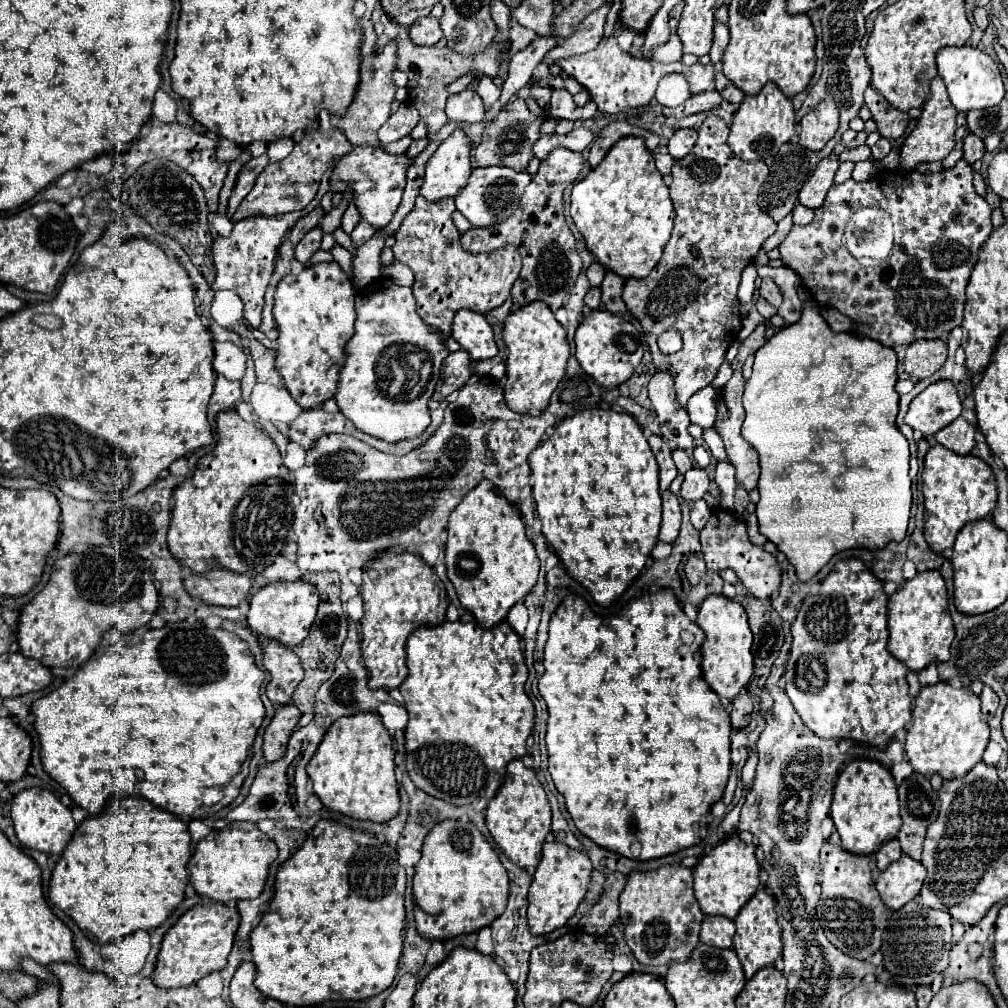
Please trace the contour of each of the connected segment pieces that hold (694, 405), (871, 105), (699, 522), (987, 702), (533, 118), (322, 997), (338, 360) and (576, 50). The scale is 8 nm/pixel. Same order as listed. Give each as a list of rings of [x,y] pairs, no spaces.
[[[706,386],[700,392],[696,392],[688,400],[686,412],[690,414],[692,424],[698,424],[702,428],[714,426],[714,422],[716,422],[716,390],[712,386]]]
[[[868,86],[866,94],[864,94],[864,102],[868,106],[868,110],[872,112],[872,120],[878,126],[878,134],[886,140],[896,140],[904,134],[906,126],[908,126],[908,114],[892,108],[890,104],[886,104],[886,100],[872,88]]]
[[[696,500],[694,504],[692,504],[692,512],[690,512],[690,518],[692,518],[692,524],[694,524],[694,528],[704,528],[706,526],[706,520],[710,518],[710,514],[712,514],[712,510],[708,508],[708,504],[706,504],[706,500]]]
[[[984,686],[982,694],[980,694],[980,700],[982,700],[982,714],[988,718],[992,718],[996,714],[996,708],[998,708],[998,696],[992,688]]]
[[[522,98],[510,100],[506,106],[500,108],[498,114],[494,114],[484,128],[482,142],[476,148],[476,162],[478,166],[508,166],[512,170],[524,172],[534,158],[534,142],[540,138],[540,116],[532,114],[526,108],[526,102]]]
[[[320,820],[314,830],[308,834],[306,842],[302,844],[300,850],[296,850],[278,870],[276,876],[276,892],[274,898],[270,902],[270,912],[262,916],[260,924],[252,930],[250,934],[250,950],[252,950],[252,958],[254,958],[254,966],[256,966],[256,988],[272,998],[278,1000],[282,1004],[290,1004],[290,1006],[318,1006],[324,1004],[328,1000],[368,1000],[376,994],[380,994],[382,990],[390,988],[398,970],[398,960],[402,954],[402,944],[404,944],[404,918],[406,918],[406,910],[404,910],[404,892],[406,892],[406,870],[398,864],[398,854],[394,858],[394,850],[388,844],[382,844],[378,838],[366,834],[366,832],[354,832],[348,826],[334,822],[334,820]]]
[[[336,262],[308,266],[298,276],[288,274],[276,286],[274,320],[280,332],[276,340],[276,348],[280,352],[276,358],[276,368],[282,374],[284,384],[292,394],[292,398],[306,410],[322,406],[326,400],[334,398],[334,392],[338,390],[338,372],[346,360],[346,344],[354,334],[354,320],[356,320],[354,296],[356,294],[350,286],[348,276]]]
[[[604,4],[602,8],[598,8],[598,12],[592,12],[590,16],[586,16],[586,20],[582,20],[582,24],[578,24],[578,28],[574,30],[572,36],[564,38],[558,42],[556,48],[552,48],[546,56],[544,56],[544,64],[552,66],[558,60],[566,58],[566,56],[574,56],[574,54],[584,54],[588,50],[594,50],[598,46],[598,42],[602,40],[604,34],[604,24],[606,24],[606,14],[610,10],[612,4]]]

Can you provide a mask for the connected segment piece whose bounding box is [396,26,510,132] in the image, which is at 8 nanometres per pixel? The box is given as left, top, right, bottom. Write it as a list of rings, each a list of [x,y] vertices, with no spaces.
[[[402,26],[400,28],[400,36],[396,38],[400,42],[400,50],[398,50],[398,68],[402,72],[408,74],[410,82],[408,82],[408,102],[414,104],[420,112],[420,116],[426,120],[428,124],[428,132],[438,132],[444,124],[446,124],[446,114],[444,114],[444,106],[446,106],[446,98],[450,96],[446,86],[452,84],[454,80],[458,80],[460,76],[472,72],[472,74],[486,74],[490,78],[504,74],[508,70],[508,60],[510,56],[506,56],[506,60],[500,58],[500,48],[510,48],[510,42],[504,38],[494,38],[488,46],[486,52],[478,54],[478,56],[462,56],[450,48],[436,48],[436,46],[416,46],[412,44],[412,40],[408,38],[408,30]]]

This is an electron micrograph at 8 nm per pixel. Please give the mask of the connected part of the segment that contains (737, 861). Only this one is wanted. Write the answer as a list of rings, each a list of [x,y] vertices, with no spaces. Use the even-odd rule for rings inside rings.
[[[742,832],[718,844],[710,854],[700,858],[694,868],[694,894],[706,916],[726,916],[734,920],[740,908],[754,896],[760,886],[760,864],[754,850],[754,836],[750,832]]]

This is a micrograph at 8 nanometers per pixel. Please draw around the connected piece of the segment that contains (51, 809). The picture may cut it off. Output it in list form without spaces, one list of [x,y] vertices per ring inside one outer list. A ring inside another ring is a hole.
[[[28,788],[28,790],[22,790],[20,794],[16,794],[12,800],[10,816],[12,816],[18,840],[26,848],[34,848],[34,850],[40,850],[46,854],[60,856],[76,830],[72,812],[52,792],[48,792],[44,788]]]

